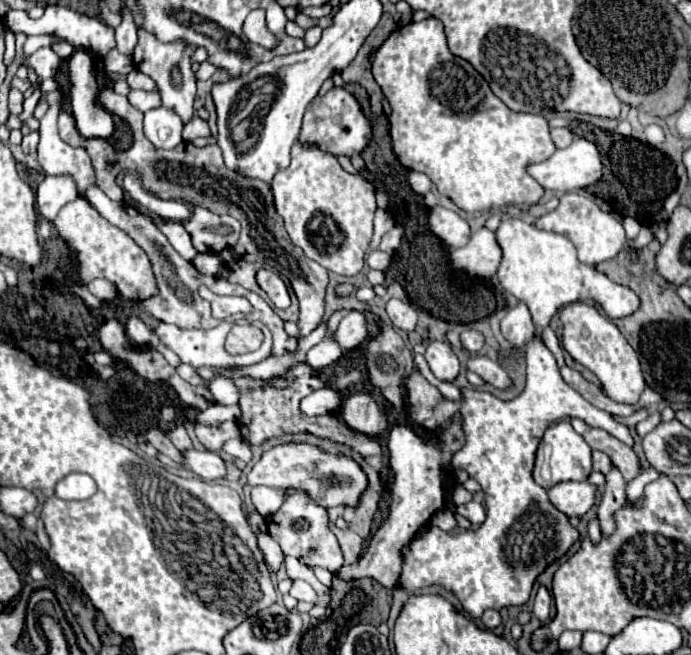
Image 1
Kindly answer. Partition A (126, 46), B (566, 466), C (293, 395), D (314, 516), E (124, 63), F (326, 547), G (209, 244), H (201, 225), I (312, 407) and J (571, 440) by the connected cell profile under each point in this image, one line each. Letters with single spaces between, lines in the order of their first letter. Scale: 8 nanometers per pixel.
A
B J
C
D F
E
G H
I

